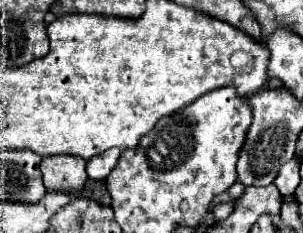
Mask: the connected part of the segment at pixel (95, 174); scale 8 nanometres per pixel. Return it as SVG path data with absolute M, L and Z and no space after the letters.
M108 149L100 155L96 155L94 159L88 161L86 165L86 173L90 179L96 179L96 181L102 181L110 175L110 171L118 165L118 159L120 159L120 149Z

